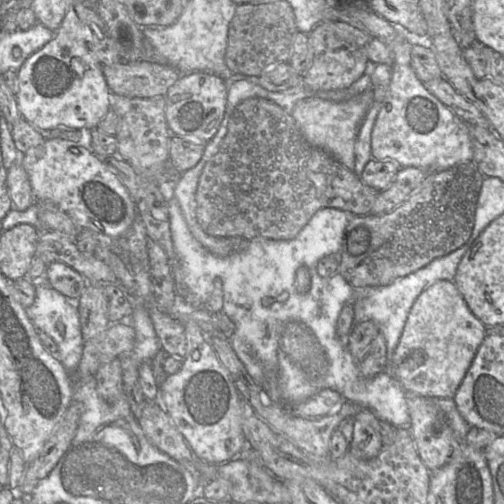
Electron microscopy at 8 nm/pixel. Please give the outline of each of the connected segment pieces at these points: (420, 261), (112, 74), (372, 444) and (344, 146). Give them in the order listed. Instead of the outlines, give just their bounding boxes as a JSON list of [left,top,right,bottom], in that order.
[[338,161,484,287],[103,60,182,98],[348,408,381,460],[291,88,373,172]]

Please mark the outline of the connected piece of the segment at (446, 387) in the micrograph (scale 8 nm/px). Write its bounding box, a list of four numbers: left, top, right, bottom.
[383,280,487,398]

